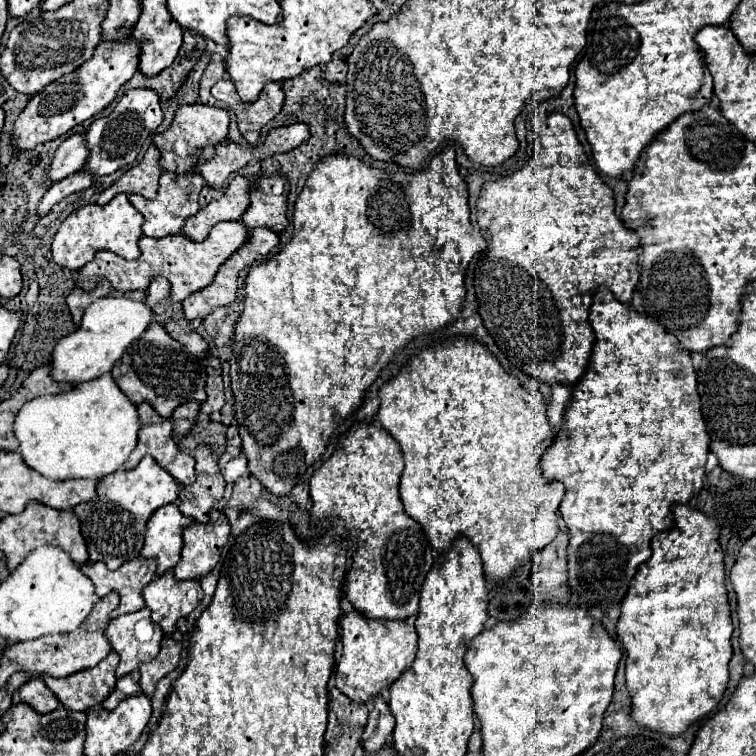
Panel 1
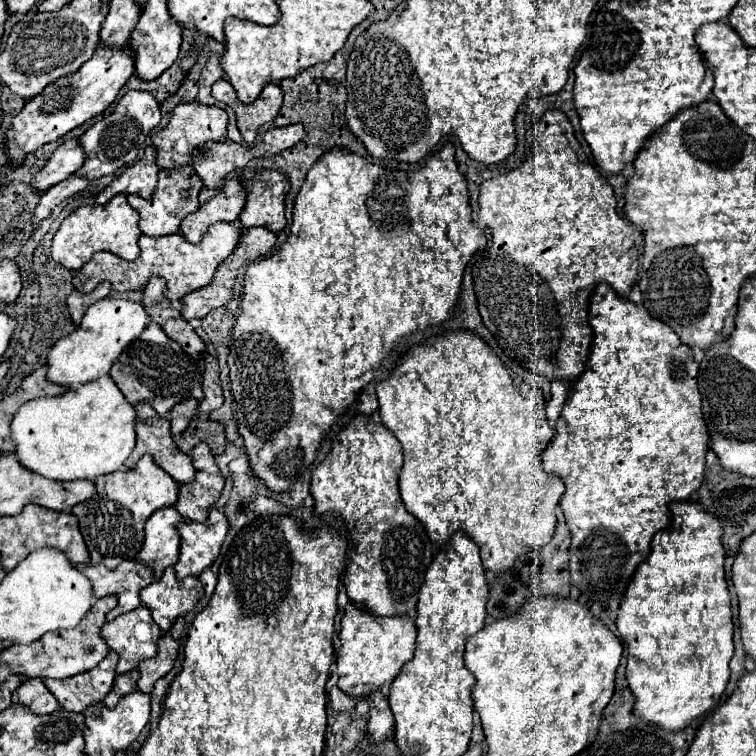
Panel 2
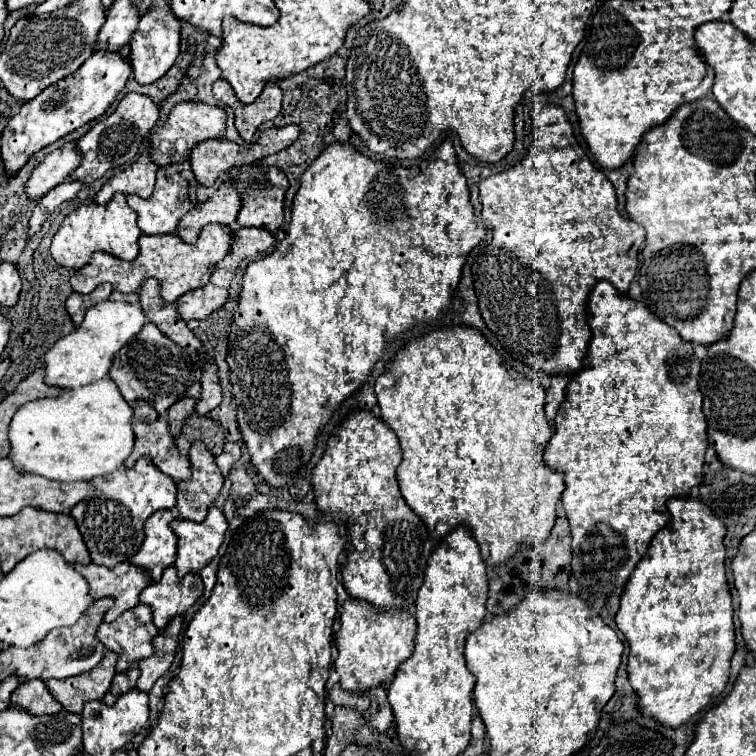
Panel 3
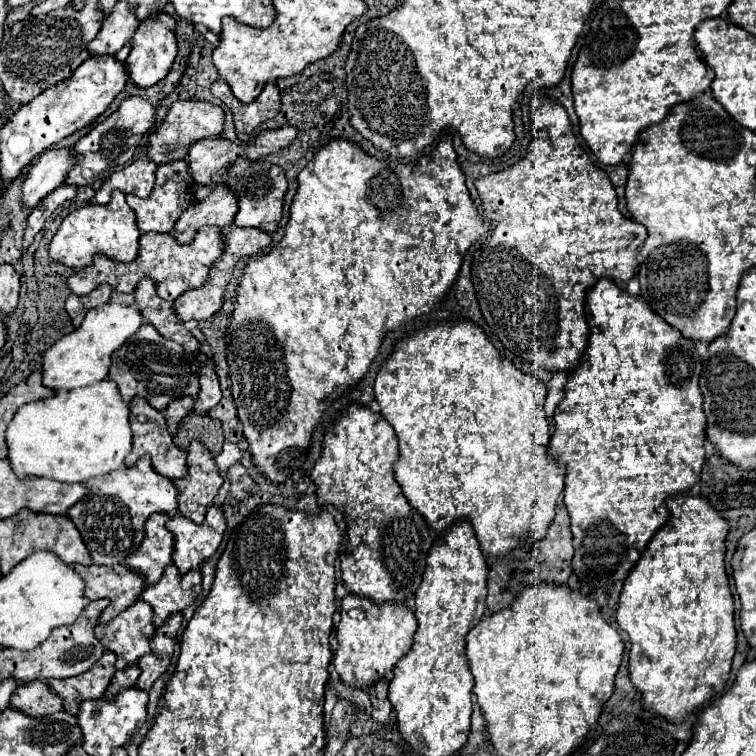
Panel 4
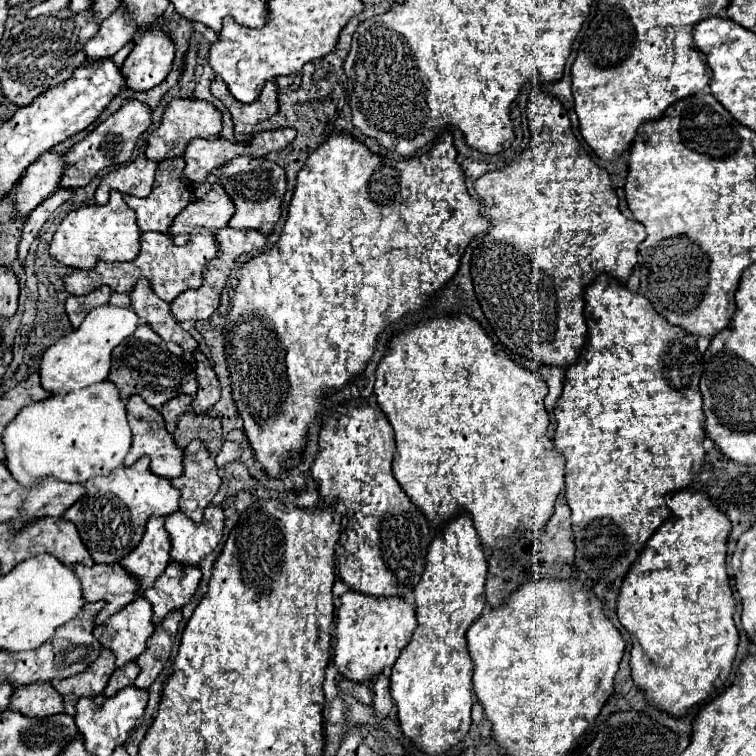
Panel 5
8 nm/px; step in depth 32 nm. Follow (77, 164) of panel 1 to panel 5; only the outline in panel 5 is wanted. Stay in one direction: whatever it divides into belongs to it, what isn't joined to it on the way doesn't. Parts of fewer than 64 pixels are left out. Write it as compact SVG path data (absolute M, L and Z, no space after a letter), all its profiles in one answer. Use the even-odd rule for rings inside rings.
M48 150L30 164L20 180L16 196L18 214L30 214L44 198L48 198L58 188L60 176L64 176L64 154Z

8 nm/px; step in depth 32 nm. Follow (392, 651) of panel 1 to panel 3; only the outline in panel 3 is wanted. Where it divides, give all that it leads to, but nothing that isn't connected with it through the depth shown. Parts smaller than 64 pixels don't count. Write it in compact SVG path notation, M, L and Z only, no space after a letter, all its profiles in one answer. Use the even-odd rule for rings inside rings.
M348 598L340 612L340 630L338 638L338 656L334 668L340 676L340 686L348 692L364 694L368 688L388 684L394 678L396 668L408 660L408 654L414 652L416 620L406 610L388 610L380 614L362 600Z

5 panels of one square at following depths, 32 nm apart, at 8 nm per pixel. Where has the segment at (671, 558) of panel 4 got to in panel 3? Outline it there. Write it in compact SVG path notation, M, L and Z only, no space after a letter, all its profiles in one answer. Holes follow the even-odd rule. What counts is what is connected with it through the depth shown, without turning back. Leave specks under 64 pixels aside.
M692 498L670 500L668 510L672 514L670 524L652 538L644 560L638 562L628 578L620 598L616 626L630 646L628 682L638 696L638 712L646 718L654 718L666 728L680 728L694 714L700 714L718 702L730 676L730 660L736 644L732 598L724 574L724 522L718 520L700 500Z

